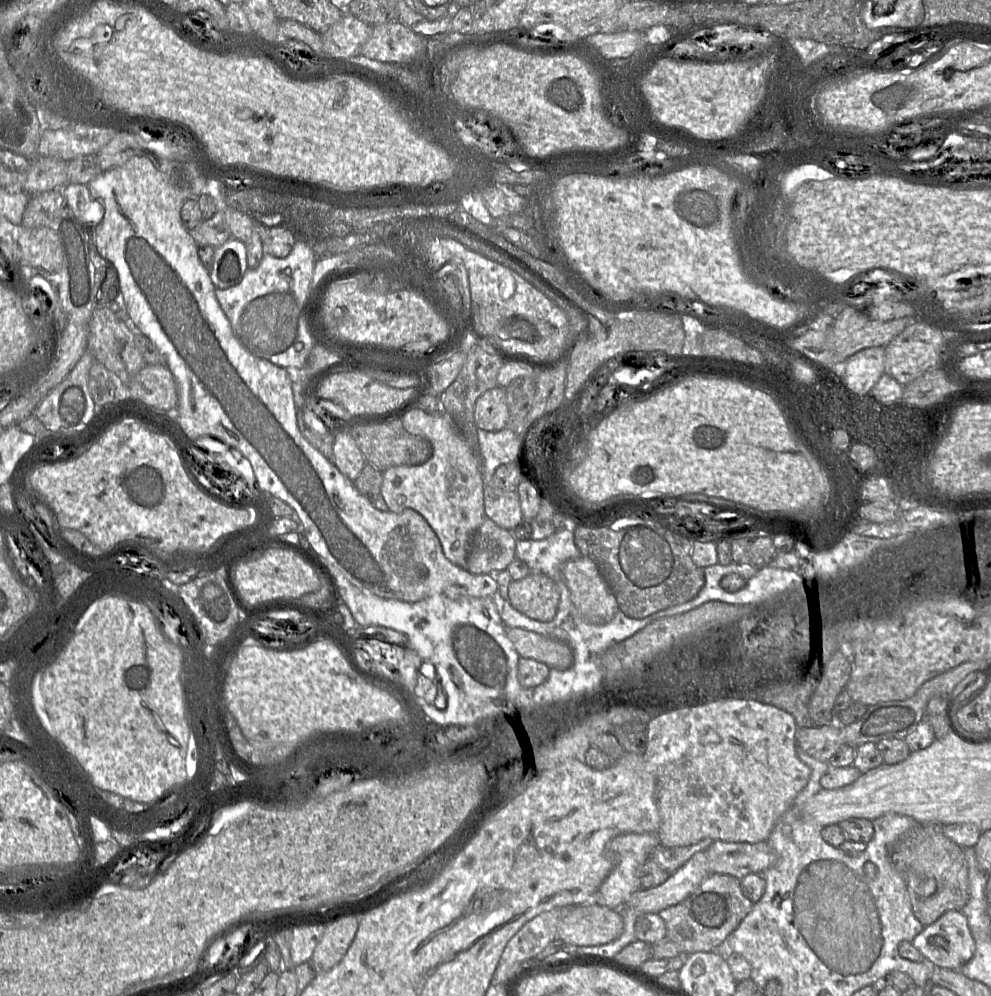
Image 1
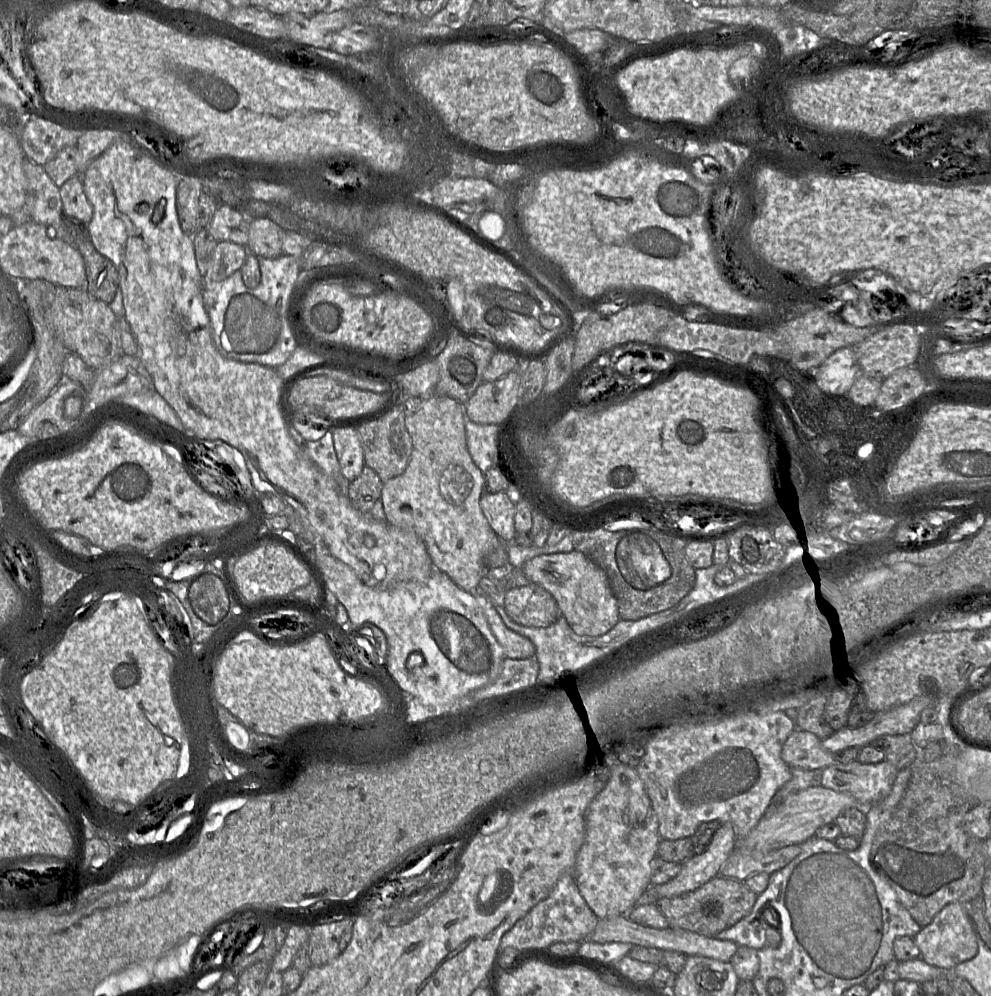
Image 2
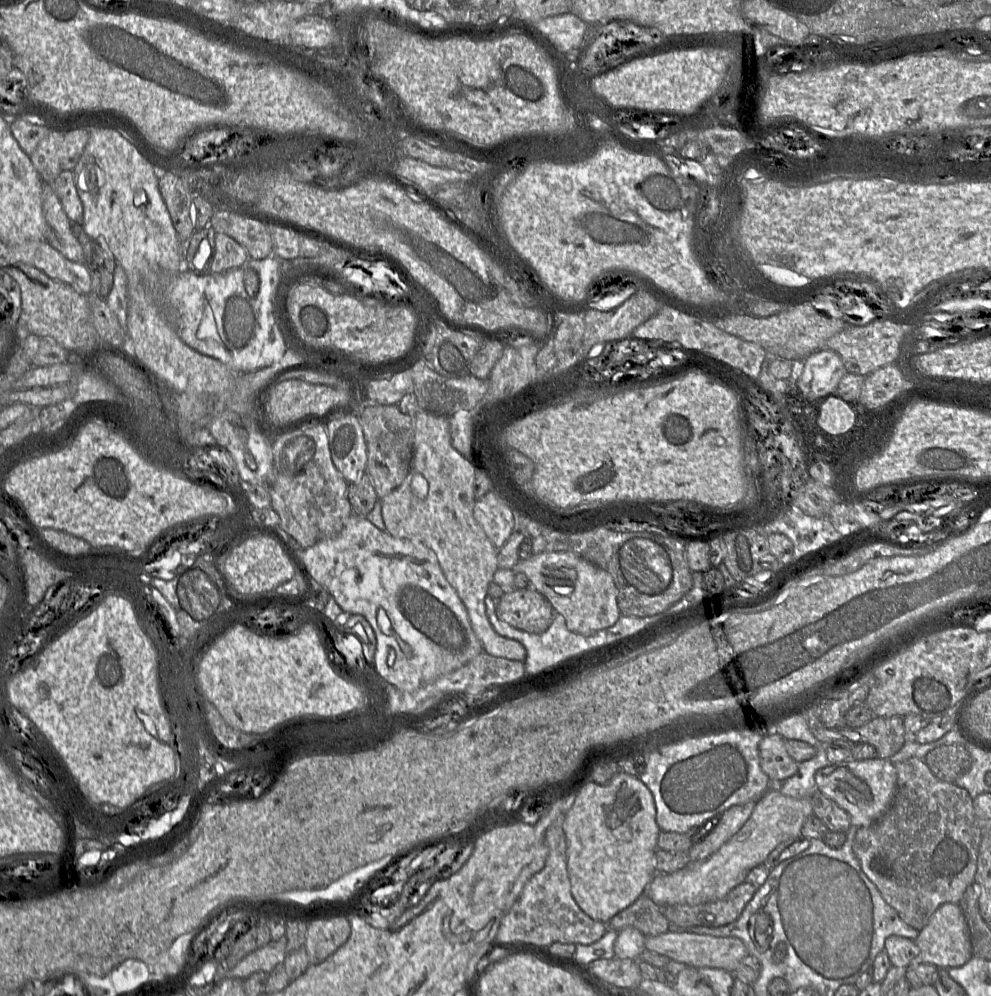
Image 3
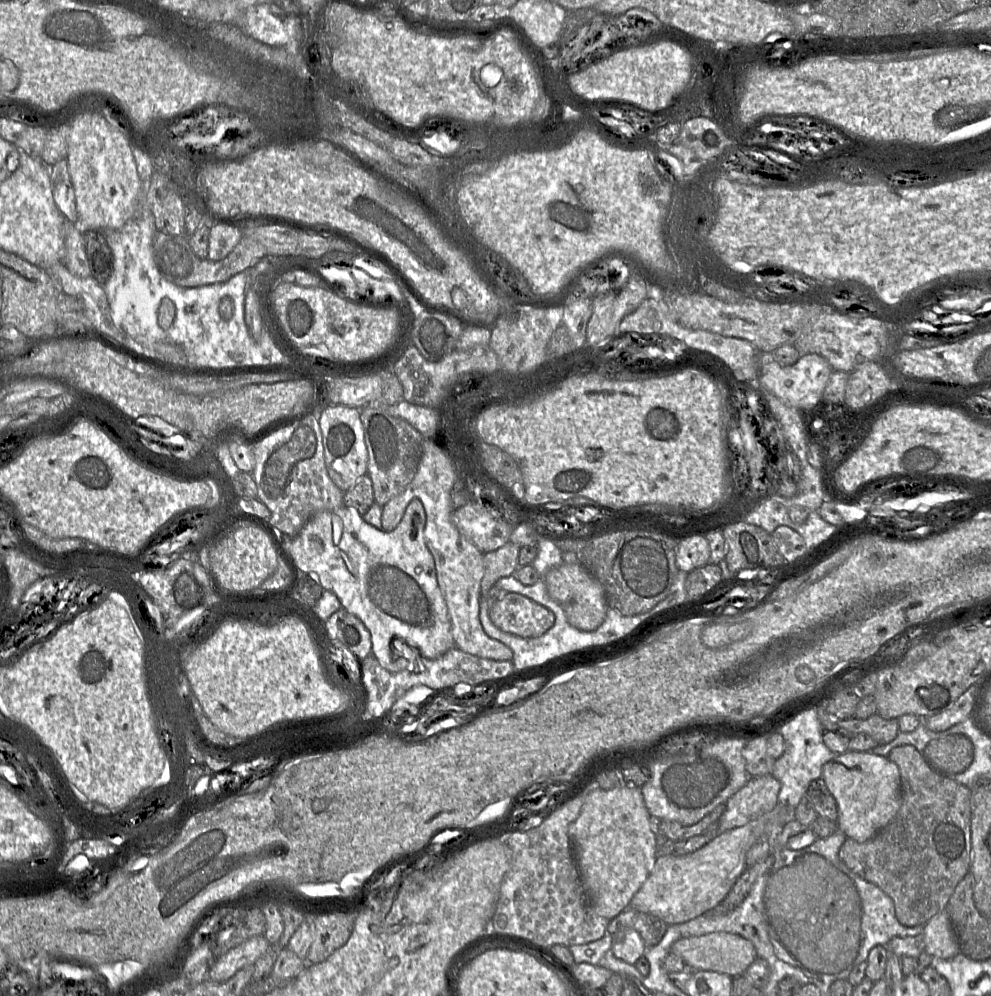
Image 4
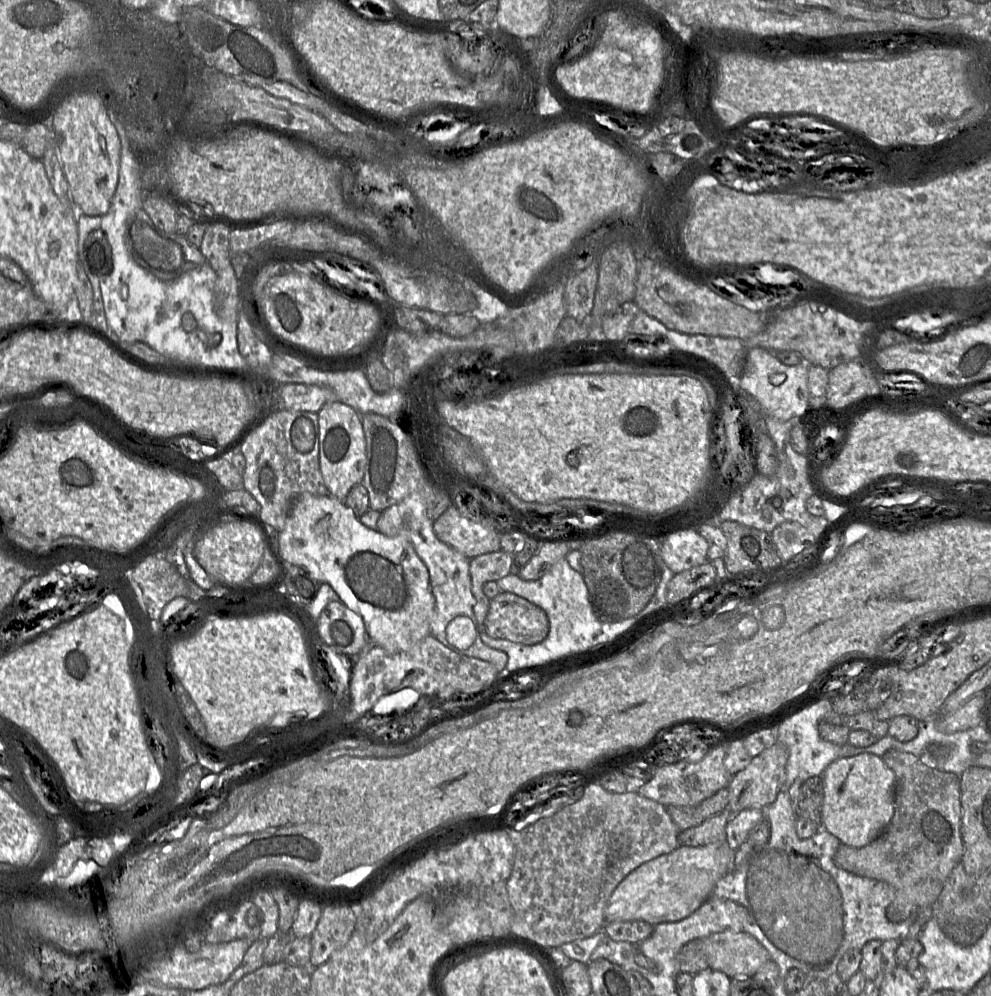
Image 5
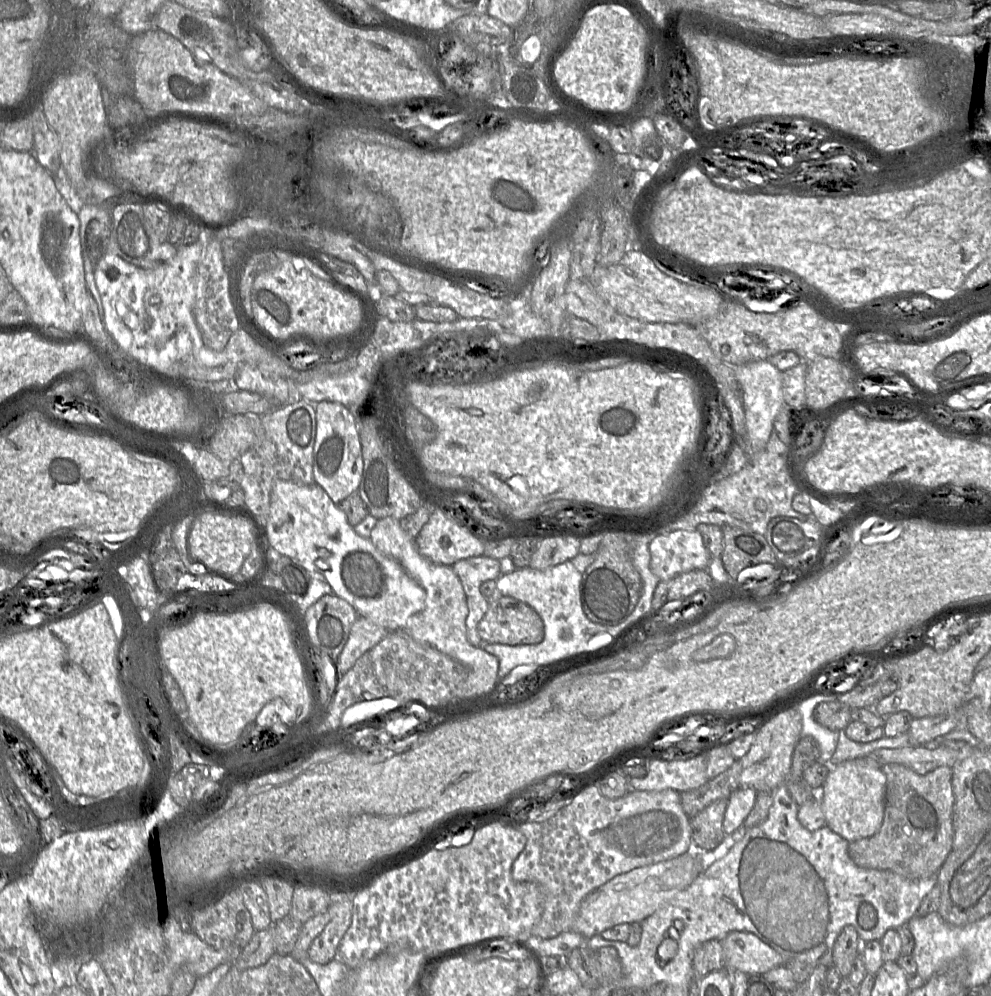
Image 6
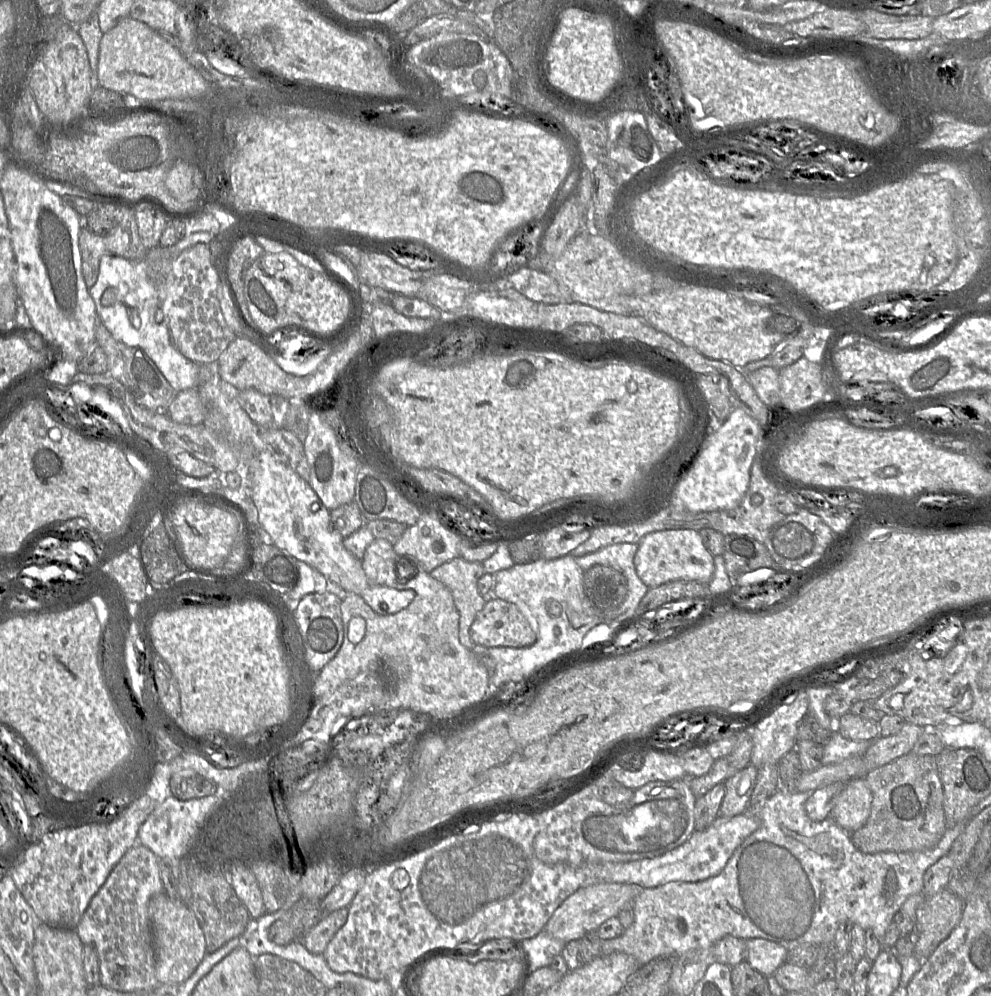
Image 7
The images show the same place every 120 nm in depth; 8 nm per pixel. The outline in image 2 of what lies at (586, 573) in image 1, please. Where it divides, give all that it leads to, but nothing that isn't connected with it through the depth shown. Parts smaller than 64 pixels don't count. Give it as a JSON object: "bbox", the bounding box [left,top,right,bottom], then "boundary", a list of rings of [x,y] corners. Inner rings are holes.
{"bbox":[522,552,620,636],"boundary":[[[582,552],[553,553],[536,556],[522,566],[530,583],[547,590],[556,600],[561,615],[580,636],[601,636],[620,620],[617,599],[605,571]]]}

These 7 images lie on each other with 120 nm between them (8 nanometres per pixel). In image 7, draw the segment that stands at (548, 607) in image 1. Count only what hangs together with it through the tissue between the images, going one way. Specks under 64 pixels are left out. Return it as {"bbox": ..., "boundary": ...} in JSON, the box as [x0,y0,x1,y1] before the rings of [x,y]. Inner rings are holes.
{"bbox":[470,600,536,648],"boundary":[[[488,600],[470,627],[475,645],[521,648],[536,642],[536,633],[518,607],[508,601]]]}

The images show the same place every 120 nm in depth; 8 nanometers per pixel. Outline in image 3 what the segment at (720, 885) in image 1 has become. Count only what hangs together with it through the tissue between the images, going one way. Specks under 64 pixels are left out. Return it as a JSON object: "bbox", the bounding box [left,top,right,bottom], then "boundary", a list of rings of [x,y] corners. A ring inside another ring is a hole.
{"bbox":[659,882,757,927],"boundary":[[[743,882],[723,899],[690,906],[659,906],[672,927],[719,927],[734,922],[754,897],[757,887]]]}

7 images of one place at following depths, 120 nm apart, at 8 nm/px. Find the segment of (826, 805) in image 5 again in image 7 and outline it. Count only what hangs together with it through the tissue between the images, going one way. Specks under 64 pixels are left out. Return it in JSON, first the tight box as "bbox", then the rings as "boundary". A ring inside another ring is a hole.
{"bbox":[830,777,872,834],"boundary":[[[864,777],[846,783],[836,797],[830,816],[845,831],[852,834],[862,828],[871,813],[872,793]]]}

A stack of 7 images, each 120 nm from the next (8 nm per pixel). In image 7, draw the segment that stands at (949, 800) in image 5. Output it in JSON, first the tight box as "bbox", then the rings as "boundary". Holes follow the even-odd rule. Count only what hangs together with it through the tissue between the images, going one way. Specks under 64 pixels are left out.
{"bbox":[851,754,946,853],"boundary":[[[908,754],[865,775],[872,793],[871,813],[866,824],[851,834],[854,846],[862,853],[921,852],[934,847],[946,831],[943,786],[935,756]]]}

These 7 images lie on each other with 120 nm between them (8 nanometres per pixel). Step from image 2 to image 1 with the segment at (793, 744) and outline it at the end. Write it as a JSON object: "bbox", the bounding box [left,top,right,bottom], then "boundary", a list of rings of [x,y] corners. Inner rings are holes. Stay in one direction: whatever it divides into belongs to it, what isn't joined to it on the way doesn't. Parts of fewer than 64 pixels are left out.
{"bbox":[796,724,844,763],"boundary":[[[838,724],[822,727],[798,728],[796,747],[808,756],[827,763],[844,745],[842,729]]]}

